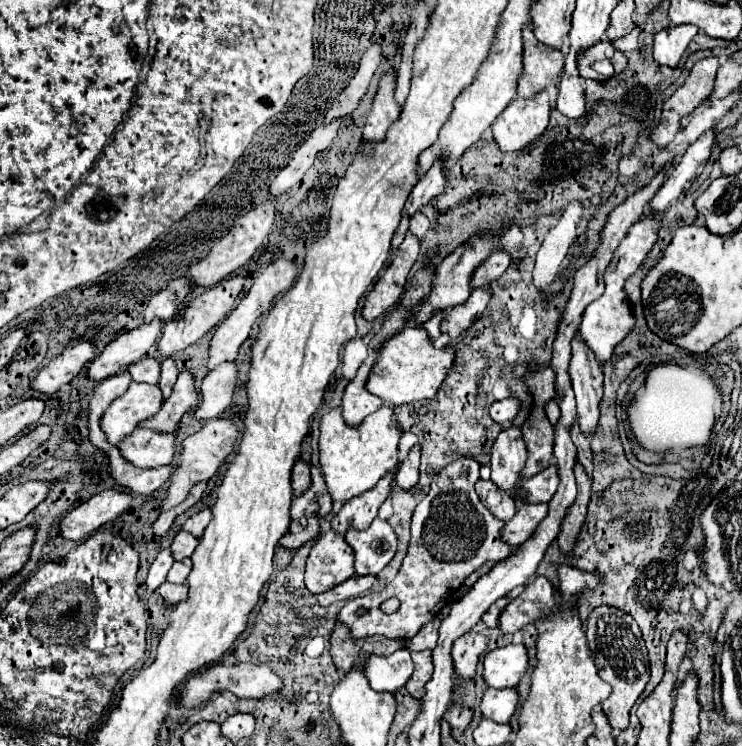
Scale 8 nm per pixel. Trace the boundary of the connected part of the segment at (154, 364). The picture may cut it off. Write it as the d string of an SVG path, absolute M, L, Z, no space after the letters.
M144 358L138 364L130 366L128 372L132 376L134 382L148 382L148 384L156 384L160 380L160 358Z

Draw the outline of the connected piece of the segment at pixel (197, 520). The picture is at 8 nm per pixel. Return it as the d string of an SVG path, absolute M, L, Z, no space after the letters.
M202 508L198 514L190 516L190 518L184 522L182 528L184 528L186 532L194 534L196 538L202 538L202 532L206 530L206 526L208 526L210 520L212 520L212 510L210 510L210 508Z

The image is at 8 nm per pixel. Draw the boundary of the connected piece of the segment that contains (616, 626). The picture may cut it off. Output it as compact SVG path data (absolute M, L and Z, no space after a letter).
M598 606L586 620L586 638L592 650L594 664L598 668L598 676L612 686L610 696L602 702L602 710L614 730L626 730L630 708L644 692L650 678L650 662L648 650L644 646L644 636L636 620L628 612L622 612L614 606Z

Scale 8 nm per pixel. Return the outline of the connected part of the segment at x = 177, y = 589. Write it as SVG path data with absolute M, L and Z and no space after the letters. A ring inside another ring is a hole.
M164 582L160 588L158 588L158 594L166 600L166 602L170 602L170 604L178 604L178 602L182 602L182 600L186 600L186 592L188 592L188 588L186 588L186 584L170 584L170 582Z

